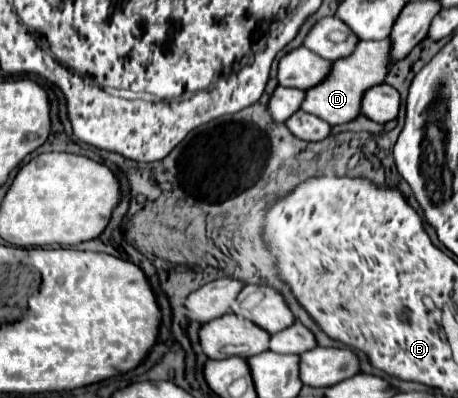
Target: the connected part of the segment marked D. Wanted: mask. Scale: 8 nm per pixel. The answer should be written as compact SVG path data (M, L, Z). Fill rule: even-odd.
M389 40L379 42L359 42L355 46L355 52L343 60L333 62L335 68L331 68L331 76L323 80L323 84L317 84L311 90L305 90L305 98L301 104L301 110L319 116L321 120L333 124L343 124L359 116L359 100L363 92L375 84L381 84L387 70L389 70Z

